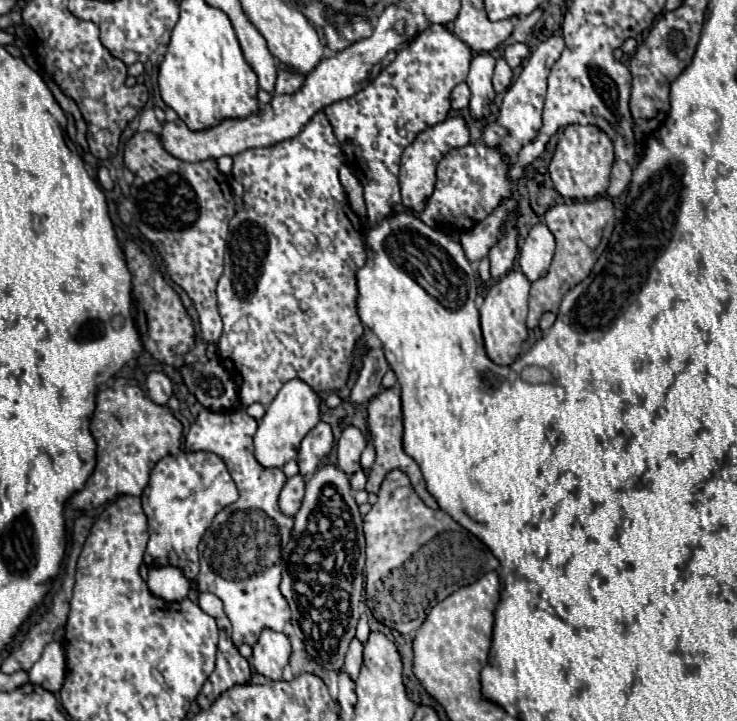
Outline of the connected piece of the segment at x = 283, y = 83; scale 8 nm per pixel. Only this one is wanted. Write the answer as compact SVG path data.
M278 71L278 79L276 79L276 95L284 95L284 93L294 93L302 87L304 83L304 75L296 73L296 71Z

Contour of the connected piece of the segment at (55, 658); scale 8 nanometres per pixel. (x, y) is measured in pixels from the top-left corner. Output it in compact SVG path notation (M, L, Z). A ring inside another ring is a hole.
M52 641L48 643L48 647L44 647L40 661L30 669L28 677L30 677L30 683L42 685L44 689L56 693L64 683L64 673L66 673L64 645L58 641Z

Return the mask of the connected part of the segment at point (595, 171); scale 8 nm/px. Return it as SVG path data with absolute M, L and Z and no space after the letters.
M568 125L556 145L548 173L556 191L562 197L584 201L604 197L610 183L610 169L614 163L614 143L596 125Z

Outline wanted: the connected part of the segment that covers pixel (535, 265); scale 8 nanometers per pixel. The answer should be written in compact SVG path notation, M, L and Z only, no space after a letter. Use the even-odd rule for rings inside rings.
M534 225L520 249L520 267L530 283L544 277L554 257L554 235L546 225Z

